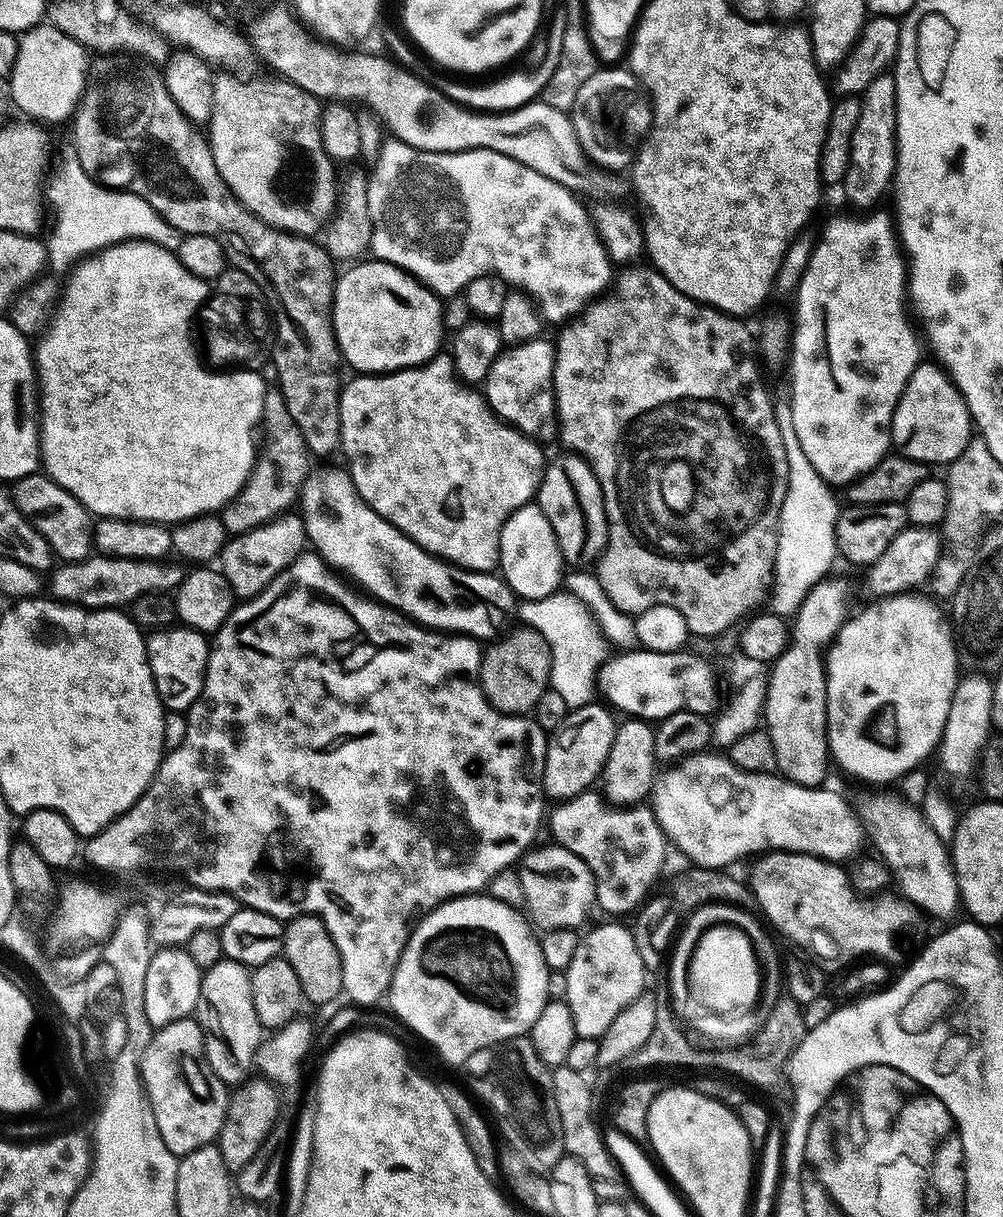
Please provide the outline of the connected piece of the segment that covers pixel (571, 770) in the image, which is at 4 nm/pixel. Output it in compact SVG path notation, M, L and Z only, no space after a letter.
M593 702L571 709L555 732L548 737L544 790L553 801L559 802L577 796L580 792L587 792L595 785L592 784L595 780L597 782L601 779L604 763L614 743L618 720L603 703L599 703Z

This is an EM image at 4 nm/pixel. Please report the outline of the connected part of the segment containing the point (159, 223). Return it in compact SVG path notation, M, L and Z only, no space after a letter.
M67 150L48 176L48 204L52 207L52 233L46 236L48 264L51 271L67 273L77 262L101 252L112 244L127 240L154 242L163 248L175 249L178 233L138 194L107 187L82 170L75 151Z

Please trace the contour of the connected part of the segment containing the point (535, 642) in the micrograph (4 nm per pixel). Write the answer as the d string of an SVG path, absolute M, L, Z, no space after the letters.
M513 627L491 641L480 658L480 685L484 696L499 712L508 716L531 713L552 683L552 648L536 629L519 627Z

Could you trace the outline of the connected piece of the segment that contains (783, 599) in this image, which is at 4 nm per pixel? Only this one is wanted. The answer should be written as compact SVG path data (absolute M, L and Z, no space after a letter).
M787 399L775 401L778 431L782 433L782 446L786 446L788 463L788 489L782 502L778 522L778 550L776 551L776 574L772 579L770 594L771 611L777 616L791 618L802 606L806 594L820 580L829 575L832 563L838 560L836 551L836 523L841 505L836 505L833 489L810 466L810 458L802 454L798 433L794 431L794 414Z

